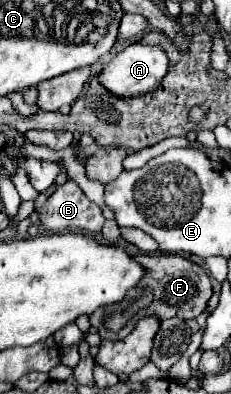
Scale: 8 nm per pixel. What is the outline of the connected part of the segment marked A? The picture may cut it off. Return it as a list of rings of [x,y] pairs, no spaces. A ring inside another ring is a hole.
[[[137,41],[113,57],[113,61],[101,71],[99,81],[103,87],[107,87],[111,93],[119,97],[135,97],[155,91],[161,79],[167,75],[167,69],[169,69],[169,57],[159,45],[145,45]]]

